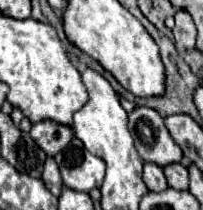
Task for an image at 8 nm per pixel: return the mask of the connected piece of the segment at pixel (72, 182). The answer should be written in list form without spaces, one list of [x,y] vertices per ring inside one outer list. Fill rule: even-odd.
[[[72,138],[72,142],[60,154],[56,154],[54,160],[66,188],[90,192],[92,188],[102,186],[106,164],[98,156],[90,154],[78,138]]]

